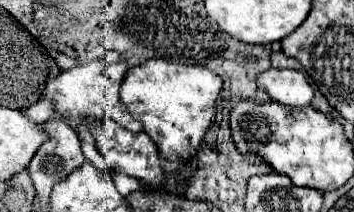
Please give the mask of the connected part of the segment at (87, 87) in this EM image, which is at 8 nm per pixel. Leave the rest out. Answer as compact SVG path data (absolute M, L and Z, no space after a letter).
M109 50L103 58L75 66L71 70L65 70L47 84L45 98L51 100L55 106L55 112L59 112L67 120L95 116L95 118L113 120L131 132L141 132L143 130L141 124L135 122L133 116L127 116L127 112L123 112L123 104L119 104L119 88L123 84L123 76L131 68L129 64L123 64L123 62L125 60L117 50Z

